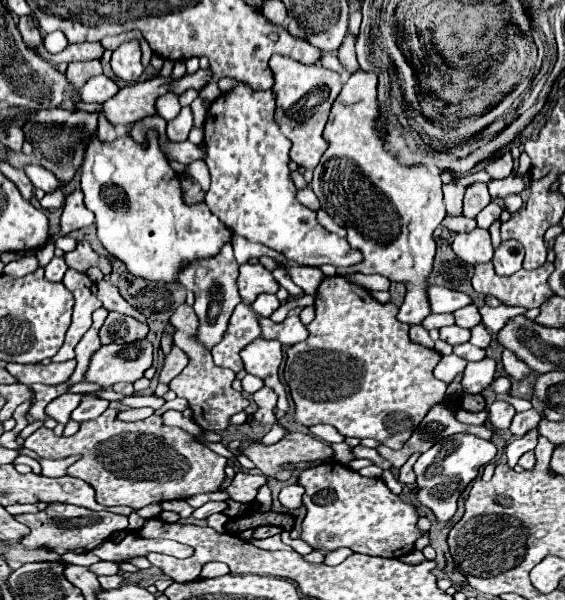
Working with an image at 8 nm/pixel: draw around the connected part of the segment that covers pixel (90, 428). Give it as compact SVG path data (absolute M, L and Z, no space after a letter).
M107 408L95 420L87 420L73 436L55 436L53 430L41 426L29 438L25 448L41 458L65 458L83 454L67 474L85 480L97 492L97 502L103 506L125 504L143 508L151 502L185 500L193 494L215 492L225 478L227 458L215 454L183 428L165 426L161 416L149 416L137 422L121 422L117 410Z

